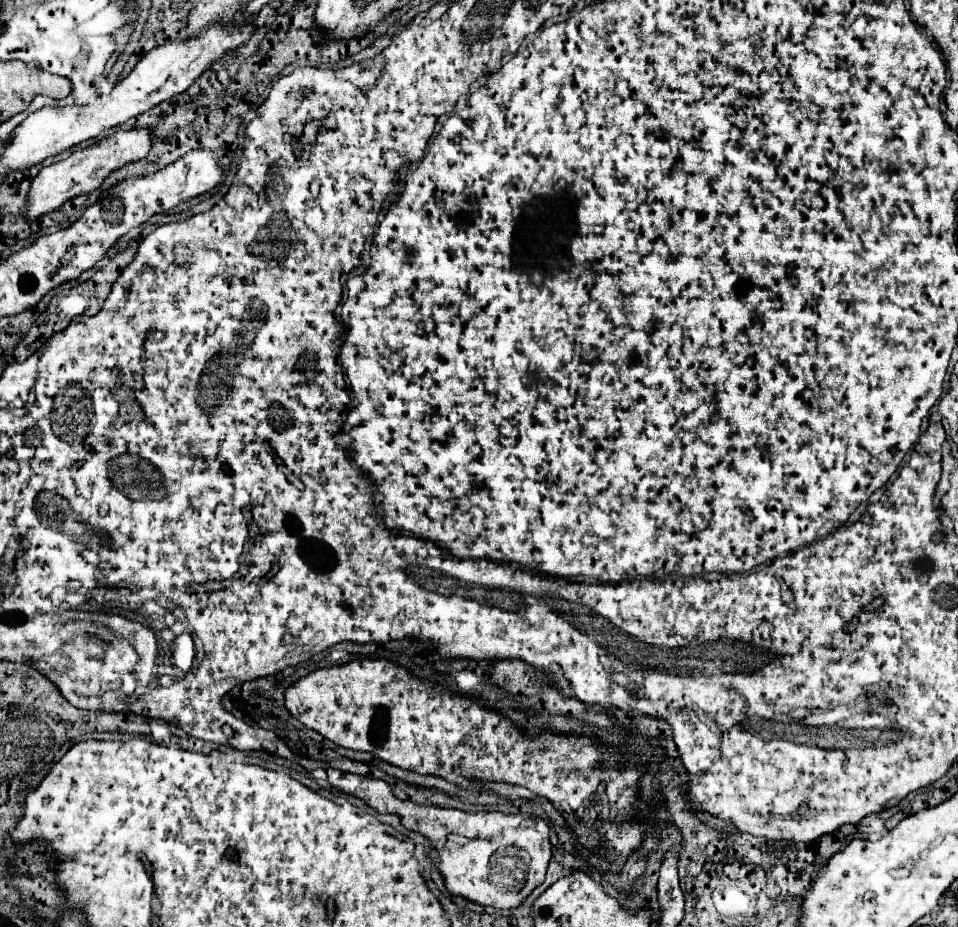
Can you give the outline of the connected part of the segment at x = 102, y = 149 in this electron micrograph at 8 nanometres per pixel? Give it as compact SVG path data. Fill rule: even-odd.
M133 127L129 131L115 131L107 137L103 137L103 141L97 141L85 149L71 153L67 159L57 161L49 167L43 167L31 183L29 203L27 203L27 219L33 221L49 211L59 209L65 201L69 201L77 195L95 191L111 171L117 171L117 169L125 167L127 163L145 159L153 141L155 141L155 137L153 137L151 127Z

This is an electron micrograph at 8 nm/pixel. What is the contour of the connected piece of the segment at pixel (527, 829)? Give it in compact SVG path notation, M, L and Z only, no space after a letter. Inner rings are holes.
M333 769L329 783L339 791L365 801L379 813L397 813L405 828L427 837L439 849L438 868L453 895L461 895L469 901L491 905L495 909L511 909L519 907L545 879L551 859L549 825L545 821L533 821L523 813L465 813L459 809L399 801L385 781L343 773L339 769Z

